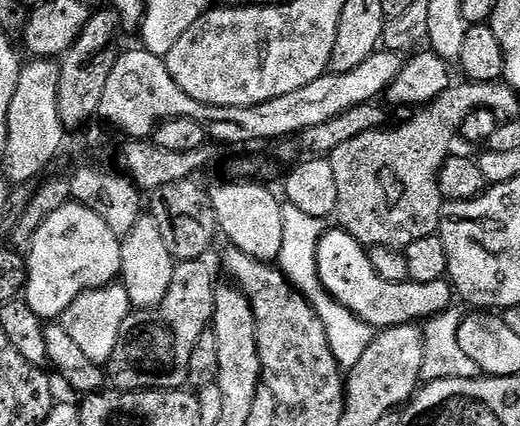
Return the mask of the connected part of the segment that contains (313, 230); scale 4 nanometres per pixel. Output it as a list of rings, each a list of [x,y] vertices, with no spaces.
[[[282,205],[282,252],[278,259],[278,268],[316,309],[316,314],[320,318],[320,323],[324,325],[324,331],[330,340],[330,348],[338,360],[341,371],[347,372],[354,368],[354,364],[358,364],[358,360],[362,358],[362,352],[366,352],[366,348],[374,337],[374,330],[357,319],[345,307],[340,306],[335,298],[324,290],[324,286],[319,280],[316,249],[325,231],[326,226],[321,219],[306,216],[306,212],[298,212],[298,208],[293,206]]]

